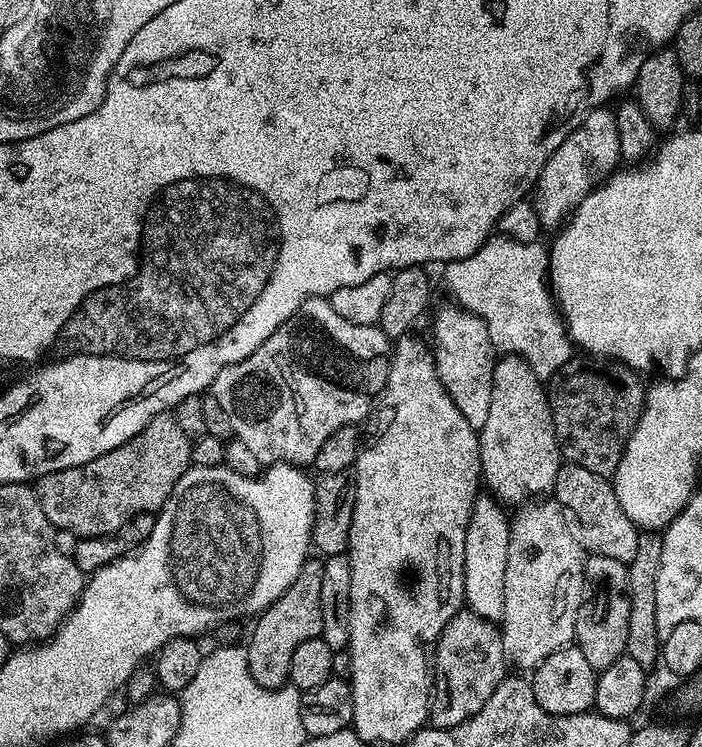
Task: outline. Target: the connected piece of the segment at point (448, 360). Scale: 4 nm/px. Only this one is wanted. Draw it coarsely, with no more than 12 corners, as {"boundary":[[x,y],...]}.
{"boundary":[[459,306],[437,314],[438,378],[479,430],[490,411],[492,339]]}

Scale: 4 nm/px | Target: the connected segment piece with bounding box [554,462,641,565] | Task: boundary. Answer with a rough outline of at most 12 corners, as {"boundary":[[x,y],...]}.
{"boundary":[[561,463],[554,496],[585,553],[631,565],[641,533],[616,491]]}

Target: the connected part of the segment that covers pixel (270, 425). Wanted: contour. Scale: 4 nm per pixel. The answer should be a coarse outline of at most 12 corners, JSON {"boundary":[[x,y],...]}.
{"boundary":[[304,300],[210,394],[261,465],[373,415],[393,341]]}

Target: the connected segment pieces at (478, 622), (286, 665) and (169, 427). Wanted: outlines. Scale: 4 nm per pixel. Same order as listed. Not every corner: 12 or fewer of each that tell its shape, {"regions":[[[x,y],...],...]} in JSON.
{"regions":[[[461,610],[434,645],[430,724],[466,722],[506,679],[502,632]],[[305,562],[296,588],[255,617],[250,674],[289,683],[294,650],[322,630],[322,566]],[[171,411],[46,474],[53,528],[112,536],[155,514],[192,464]]]}

